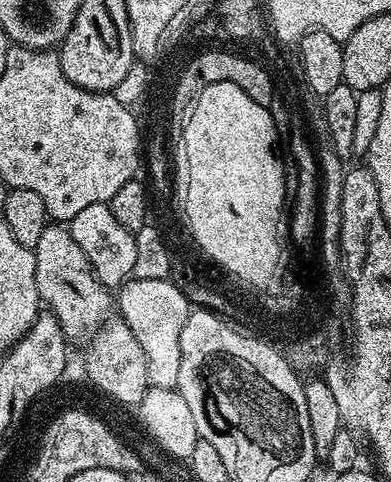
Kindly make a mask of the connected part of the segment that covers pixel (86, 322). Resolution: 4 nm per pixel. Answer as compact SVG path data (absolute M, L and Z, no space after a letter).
M62 222L47 223L40 242L32 249L36 258L36 290L38 299L71 336L81 336L87 329L107 323L112 312L112 292L105 288L92 270L84 250L72 238L69 227Z

